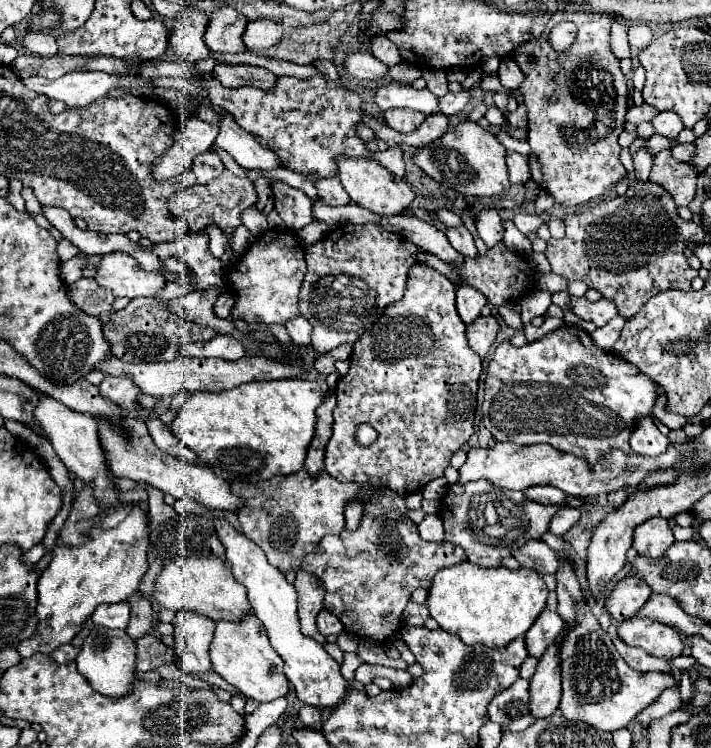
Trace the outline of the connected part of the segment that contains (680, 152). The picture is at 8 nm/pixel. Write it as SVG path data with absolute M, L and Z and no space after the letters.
M694 143L676 144L672 148L673 157L680 162L688 162L695 152Z

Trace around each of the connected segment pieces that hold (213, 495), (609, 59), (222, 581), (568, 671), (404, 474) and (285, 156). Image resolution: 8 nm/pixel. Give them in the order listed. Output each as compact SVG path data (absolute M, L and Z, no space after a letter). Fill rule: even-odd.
M126 418L122 422L126 434L116 434L116 430L106 422L100 424L100 442L106 450L106 458L112 466L112 474L118 478L130 478L134 482L146 482L166 494L172 494L174 498L188 498L202 506L208 506L212 510L224 510L224 512L238 512L242 508L242 498L234 496L230 490L230 484L220 480L208 466L202 464L190 464L186 460L180 460L176 456L168 456L162 452L154 440L150 438L146 424L138 418Z
M558 10L546 24L546 32L534 42L522 42L518 50L512 52L514 62L524 72L524 82L518 86L514 96L524 96L528 112L528 144L532 154L528 158L532 180L554 196L558 204L582 204L596 196L602 196L616 182L624 180L626 168L622 166L618 154L618 136L624 130L624 116L628 110L628 88L626 76L620 72L618 60L608 46L614 15L568 12ZM562 20L574 20L578 24L578 40L568 52L556 52L548 44L548 32ZM528 54L534 54L538 62L528 62Z
M190 556L190 558L174 558L168 560L158 578L154 600L162 608L170 608L174 612L182 608L192 608L194 612L210 618L210 620L232 620L238 622L244 614L252 614L252 608L246 600L246 588L232 578L232 572L224 566L220 558L206 556Z
M562 558L556 572L556 592L558 592L558 612L564 620L578 620L576 628L568 632L562 642L562 700L560 710L568 720L586 722L598 730L614 732L626 728L654 698L658 698L668 686L680 686L680 680L670 674L642 674L630 668L624 658L618 654L610 636L600 628L596 616L590 612L590 606L582 598L582 588L576 578L572 564Z
M414 262L414 266L410 268L410 278L406 282L406 294L402 296L400 302L394 302L394 306L386 306L386 310L382 312L382 318L378 318L378 322L374 322L372 330L362 334L362 338L358 338L358 342L354 344L352 356L350 356L350 370L348 374L338 382L336 386L336 398L338 398L338 406L334 410L334 426L332 426L332 438L326 444L326 458L324 458L324 470L336 478L338 482L356 482L360 486L386 486L388 490L394 490L398 494L410 494L410 492L420 492L430 480L440 478L446 470L446 466L450 464L450 456L460 450L470 436L474 434L474 412L476 412L476 392L478 392L478 378L482 372L482 360L478 354L472 352L472 348L466 342L466 334L464 328L466 324L462 322L462 318L458 316L456 308L454 308L454 292L456 286L438 270L422 264L422 262ZM360 424L370 424L372 428L378 430L378 440L372 446L358 446L354 440L354 432L356 426Z
M318 74L304 80L296 76L276 76L276 84L270 90L254 86L226 88L216 80L200 80L200 88L206 88L210 92L208 98L212 106L222 106L232 114L244 132L254 134L262 148L276 152L282 168L298 174L318 174L322 180L338 174L336 158L344 154L348 158L370 158L390 170L394 176L404 176L400 146L378 154L370 154L370 150L366 150L364 140L356 132L356 126L362 122L364 114L360 96L344 84L340 86L340 80L330 80Z

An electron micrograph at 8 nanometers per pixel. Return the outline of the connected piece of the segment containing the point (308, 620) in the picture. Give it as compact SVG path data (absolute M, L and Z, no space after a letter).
M298 572L294 578L294 586L298 592L298 618L302 624L302 632L312 636L321 645L326 644L326 638L316 630L316 616L324 608L324 586L318 578L306 572Z

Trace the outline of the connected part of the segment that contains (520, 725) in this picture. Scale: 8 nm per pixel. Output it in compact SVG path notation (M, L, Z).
M526 714L524 718L518 718L516 722L510 722L508 726L504 726L504 730L516 730L516 732L522 732L522 730L526 730L530 724L534 724L536 722L536 718L532 716L532 714Z

